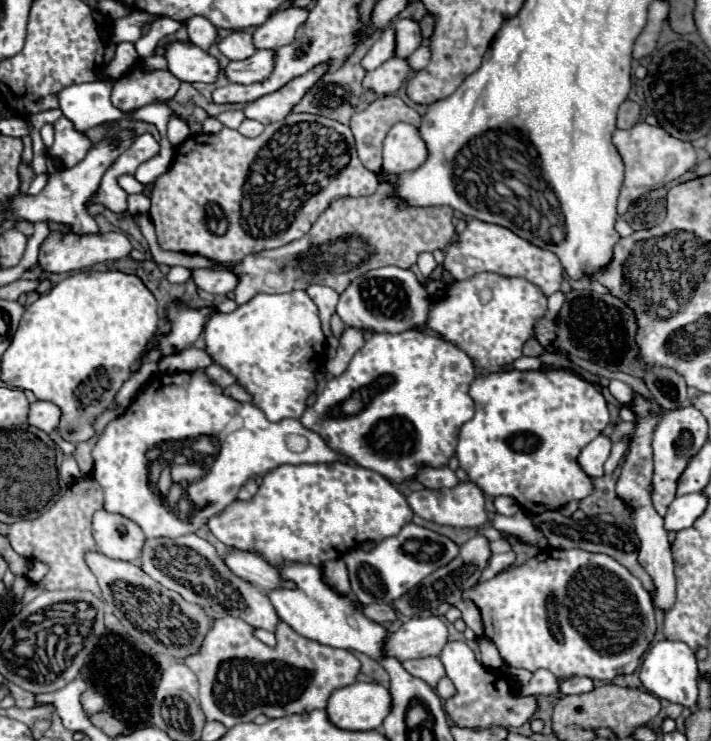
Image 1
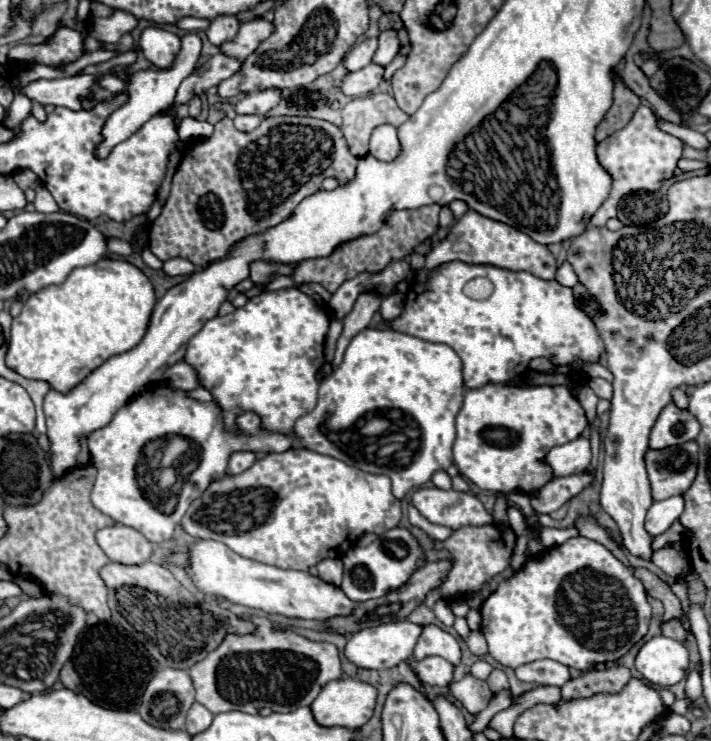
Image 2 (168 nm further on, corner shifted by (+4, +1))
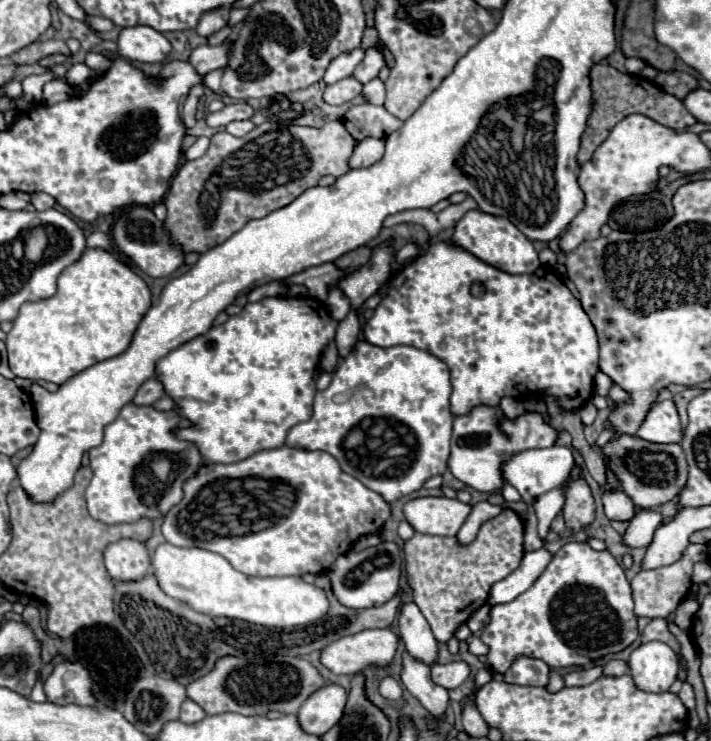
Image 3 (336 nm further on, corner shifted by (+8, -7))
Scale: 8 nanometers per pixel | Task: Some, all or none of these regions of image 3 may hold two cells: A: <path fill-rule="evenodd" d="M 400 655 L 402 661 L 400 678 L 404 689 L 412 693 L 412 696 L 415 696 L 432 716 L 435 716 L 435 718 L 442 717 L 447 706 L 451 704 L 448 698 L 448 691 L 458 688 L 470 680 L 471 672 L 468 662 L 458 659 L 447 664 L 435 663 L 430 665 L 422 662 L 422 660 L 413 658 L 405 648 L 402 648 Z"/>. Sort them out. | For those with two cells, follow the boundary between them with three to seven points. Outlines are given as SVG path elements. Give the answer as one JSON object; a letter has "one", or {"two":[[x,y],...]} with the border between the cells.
{"A":{"two":[[431,665],[431,678],[448,690]]}}

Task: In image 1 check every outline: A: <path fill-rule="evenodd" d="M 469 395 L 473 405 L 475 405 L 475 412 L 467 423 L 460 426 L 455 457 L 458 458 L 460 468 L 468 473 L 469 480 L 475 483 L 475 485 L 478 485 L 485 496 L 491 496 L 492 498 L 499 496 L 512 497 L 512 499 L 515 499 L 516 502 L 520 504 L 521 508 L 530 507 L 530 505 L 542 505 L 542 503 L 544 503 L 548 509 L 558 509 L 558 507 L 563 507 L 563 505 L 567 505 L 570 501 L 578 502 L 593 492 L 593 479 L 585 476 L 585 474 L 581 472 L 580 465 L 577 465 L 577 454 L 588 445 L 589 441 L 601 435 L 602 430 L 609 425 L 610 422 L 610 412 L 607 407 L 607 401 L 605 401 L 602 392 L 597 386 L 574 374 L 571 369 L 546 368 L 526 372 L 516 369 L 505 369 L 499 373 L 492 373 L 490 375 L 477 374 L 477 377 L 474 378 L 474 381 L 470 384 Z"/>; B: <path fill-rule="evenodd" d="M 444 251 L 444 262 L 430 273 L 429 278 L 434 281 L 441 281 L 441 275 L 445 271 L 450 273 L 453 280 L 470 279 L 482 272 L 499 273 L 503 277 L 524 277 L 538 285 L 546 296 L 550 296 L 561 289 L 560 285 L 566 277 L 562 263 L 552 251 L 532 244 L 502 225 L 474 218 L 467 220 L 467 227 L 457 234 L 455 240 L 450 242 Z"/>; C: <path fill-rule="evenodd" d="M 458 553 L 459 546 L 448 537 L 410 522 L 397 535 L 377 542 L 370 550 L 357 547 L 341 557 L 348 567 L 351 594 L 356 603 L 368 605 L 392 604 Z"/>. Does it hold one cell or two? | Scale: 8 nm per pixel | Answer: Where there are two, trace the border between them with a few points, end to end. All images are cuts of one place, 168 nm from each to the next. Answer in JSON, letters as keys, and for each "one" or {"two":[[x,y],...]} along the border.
{"A":"one","B":"one","C":"one"}

